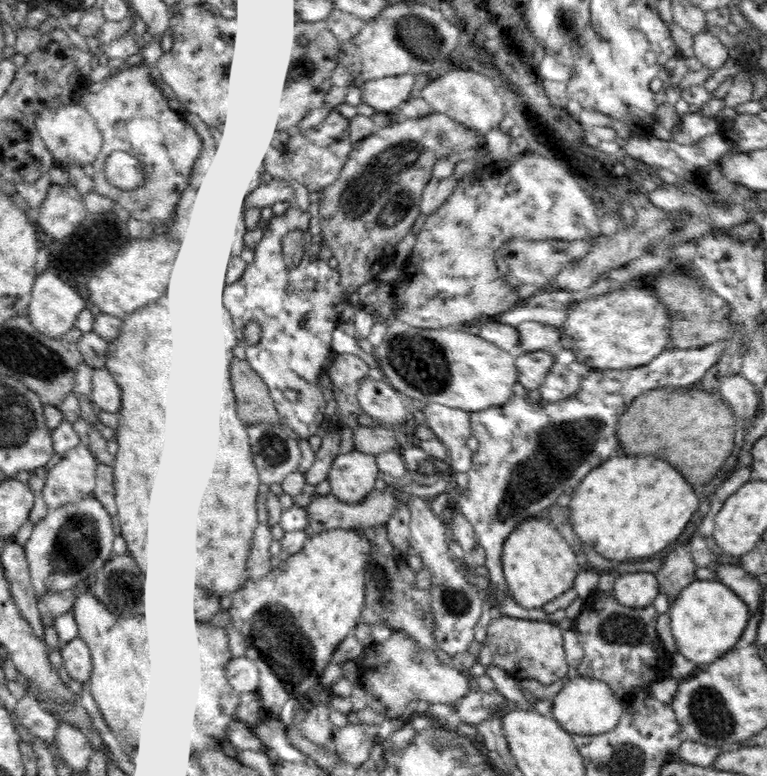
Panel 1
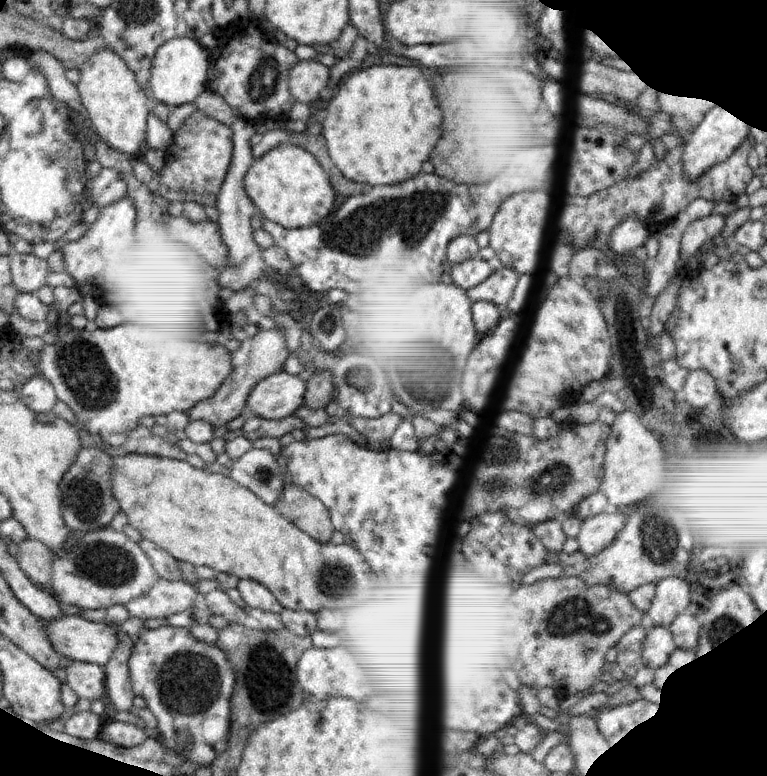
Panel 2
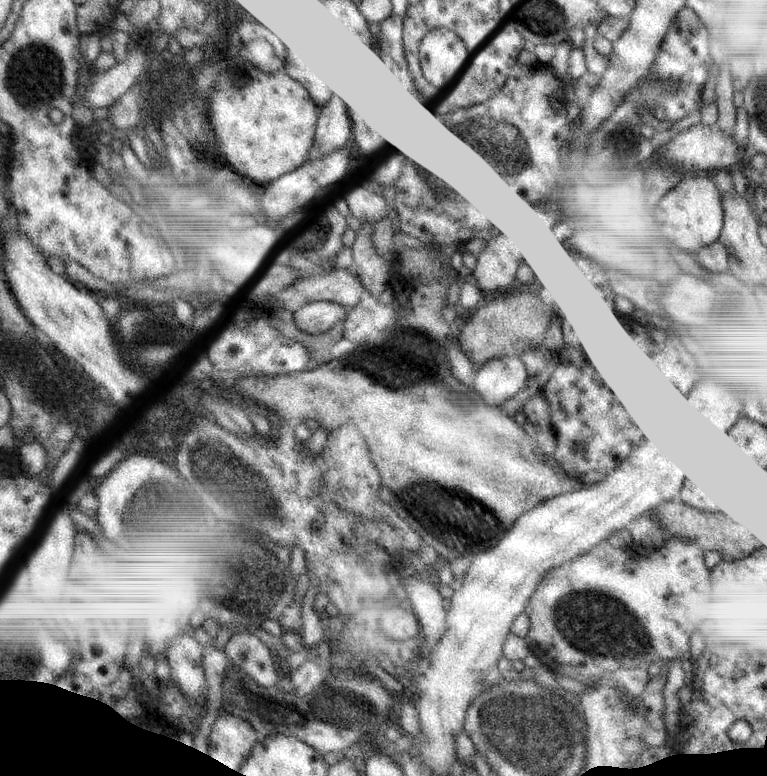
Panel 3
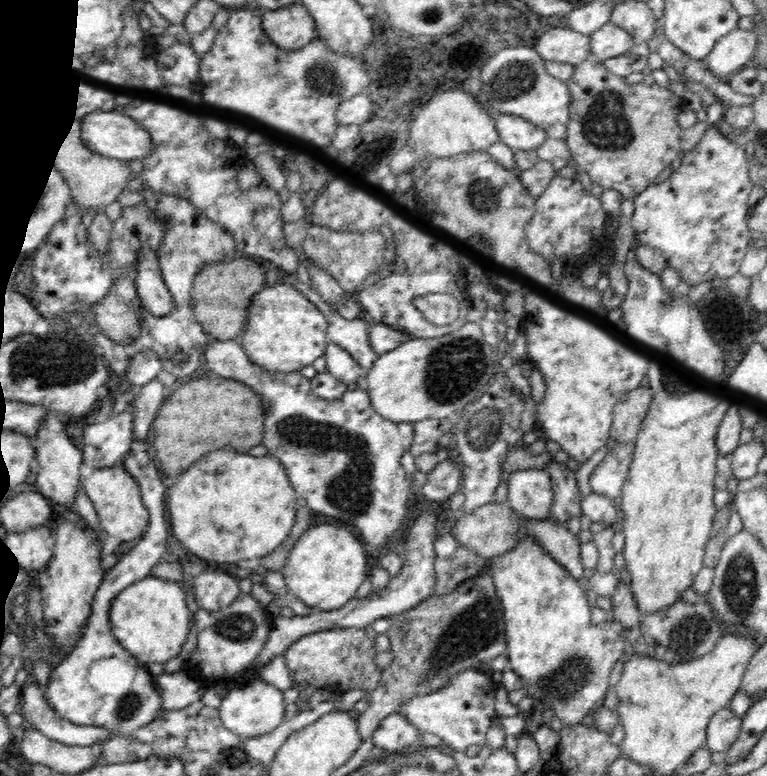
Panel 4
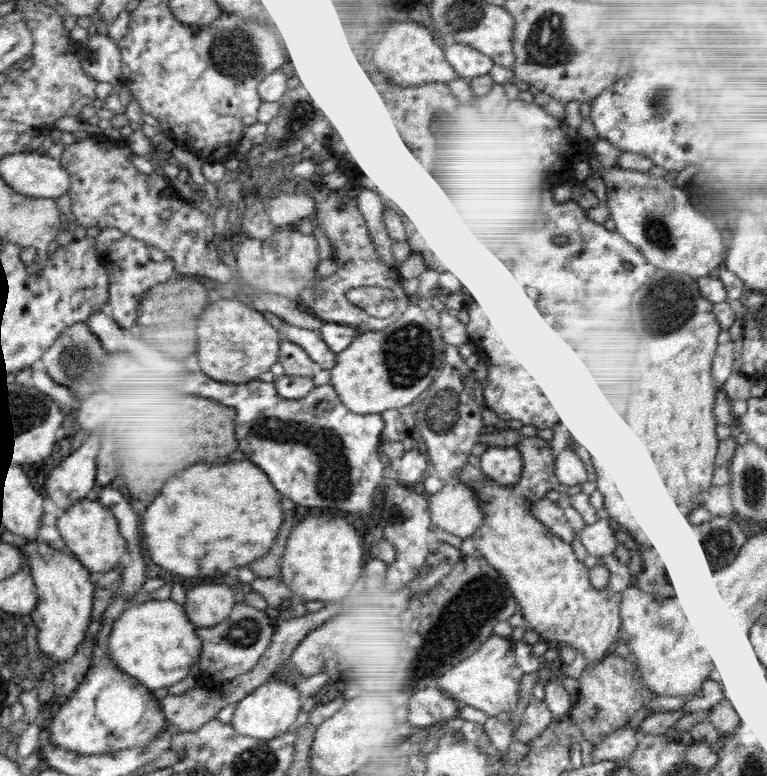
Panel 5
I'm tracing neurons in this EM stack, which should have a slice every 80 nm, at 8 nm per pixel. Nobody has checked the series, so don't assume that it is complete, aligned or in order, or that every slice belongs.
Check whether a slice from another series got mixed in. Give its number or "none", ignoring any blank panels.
3

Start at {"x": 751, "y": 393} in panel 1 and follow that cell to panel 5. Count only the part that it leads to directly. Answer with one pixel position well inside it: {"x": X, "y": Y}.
{"x": 105, "y": 468}

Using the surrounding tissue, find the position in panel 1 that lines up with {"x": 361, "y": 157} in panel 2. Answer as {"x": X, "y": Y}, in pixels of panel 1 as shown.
{"x": 595, "y": 511}

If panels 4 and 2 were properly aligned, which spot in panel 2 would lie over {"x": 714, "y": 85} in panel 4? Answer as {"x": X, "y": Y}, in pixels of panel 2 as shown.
{"x": 570, "y": 728}

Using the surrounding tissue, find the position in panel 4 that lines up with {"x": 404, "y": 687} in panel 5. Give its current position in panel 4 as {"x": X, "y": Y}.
{"x": 381, "y": 709}

